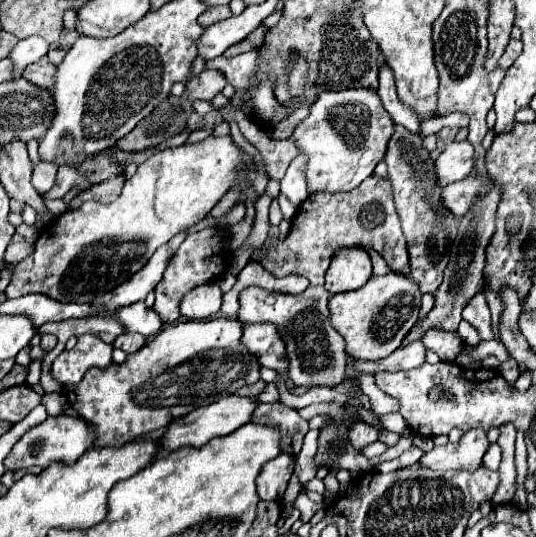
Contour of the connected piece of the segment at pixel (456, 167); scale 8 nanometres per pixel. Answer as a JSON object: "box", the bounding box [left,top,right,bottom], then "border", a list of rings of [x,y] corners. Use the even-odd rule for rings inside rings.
{"box":[435,141,473,187],"border":[[[467,141],[449,143],[435,161],[437,185],[441,187],[469,177],[471,171],[473,171],[473,145]]]}

